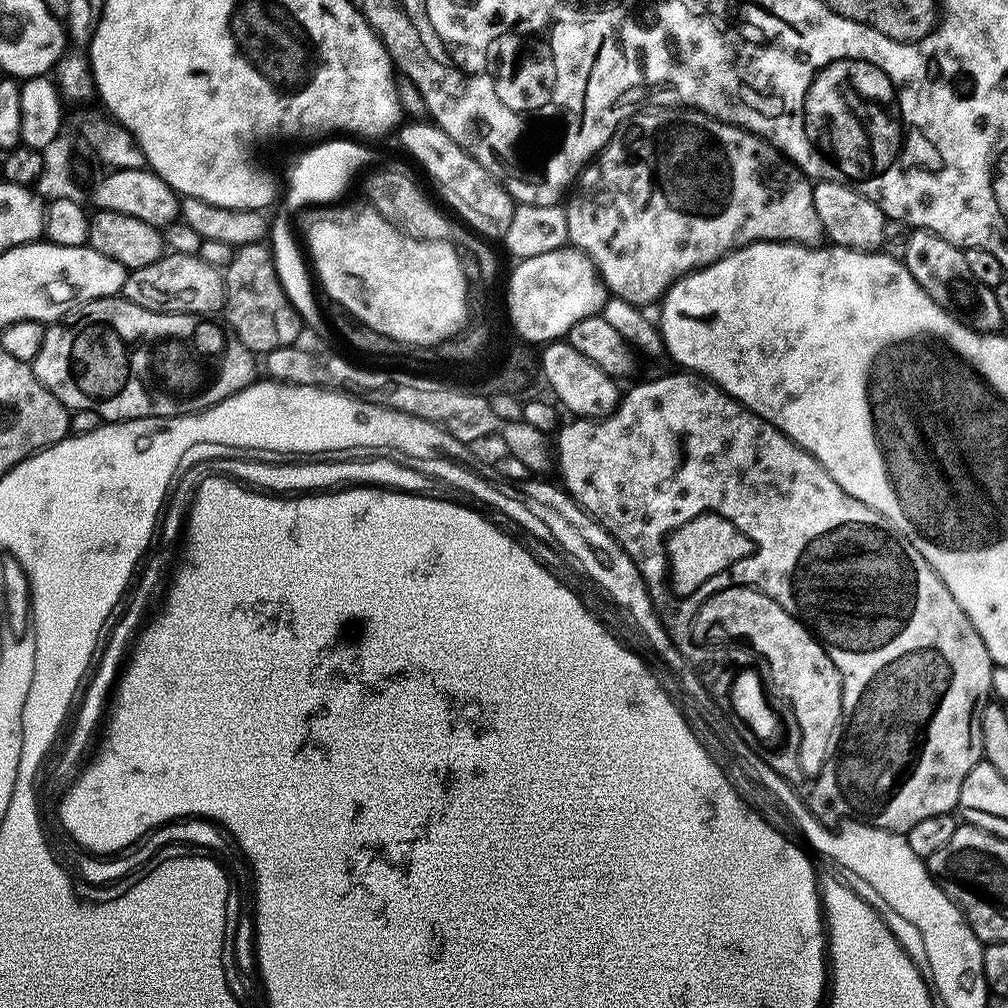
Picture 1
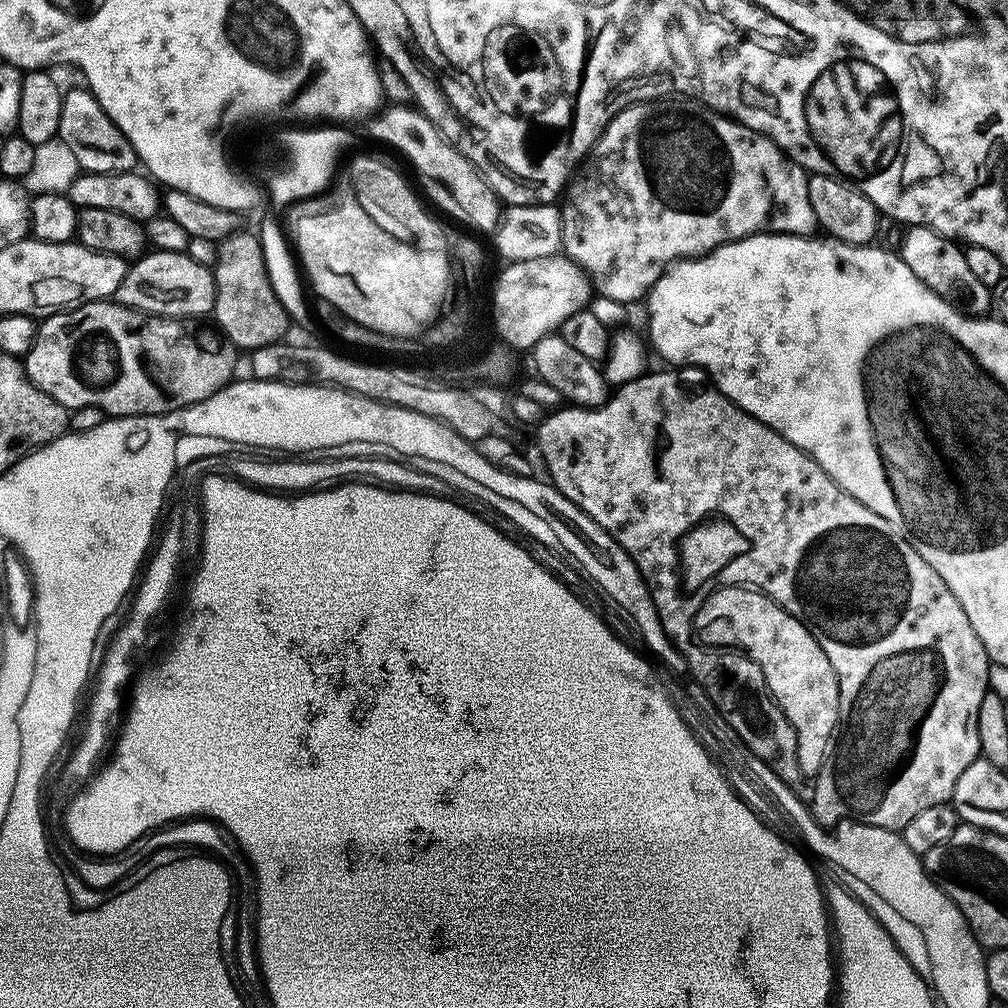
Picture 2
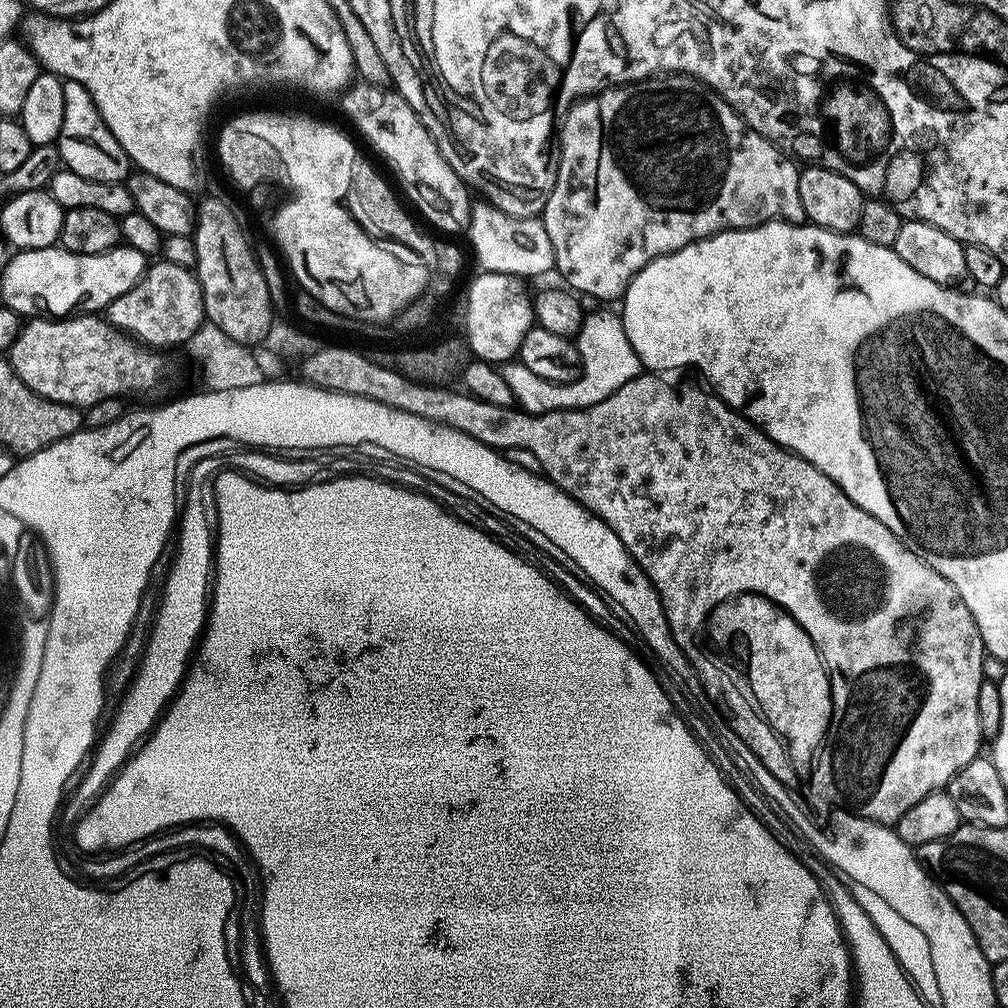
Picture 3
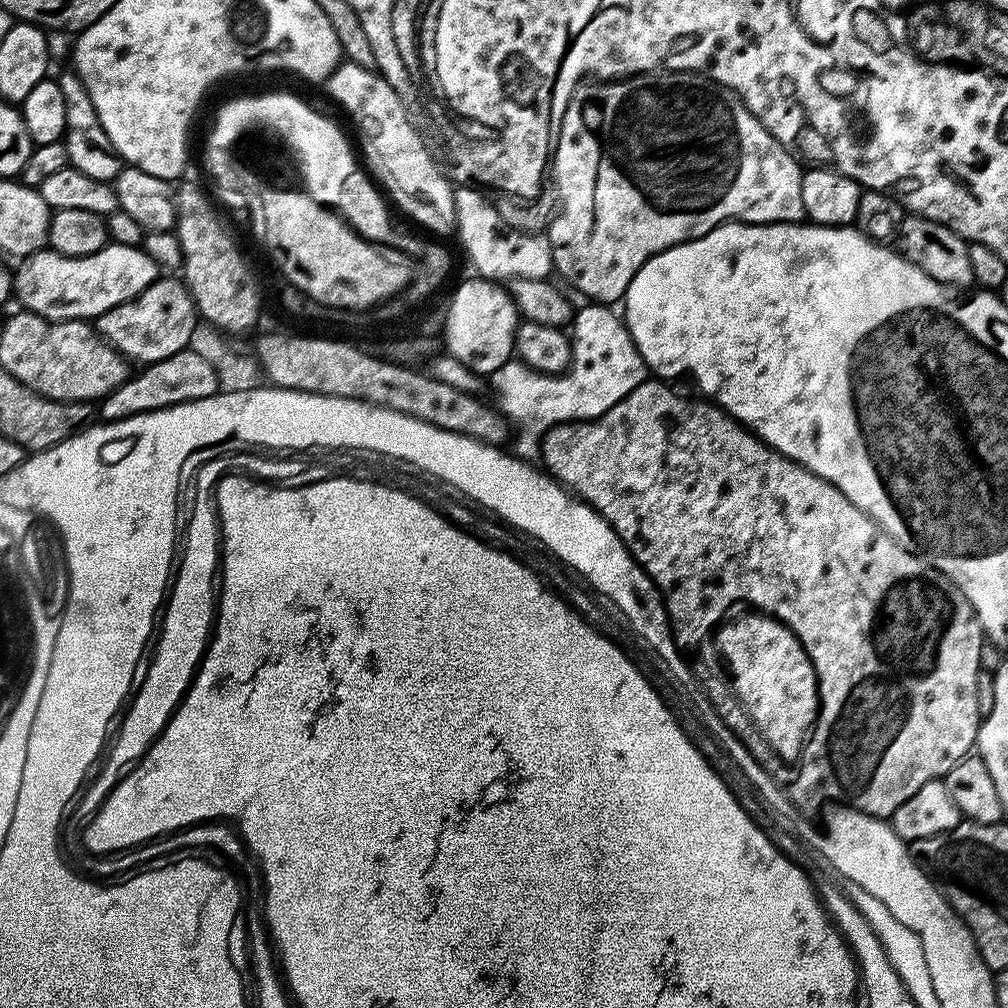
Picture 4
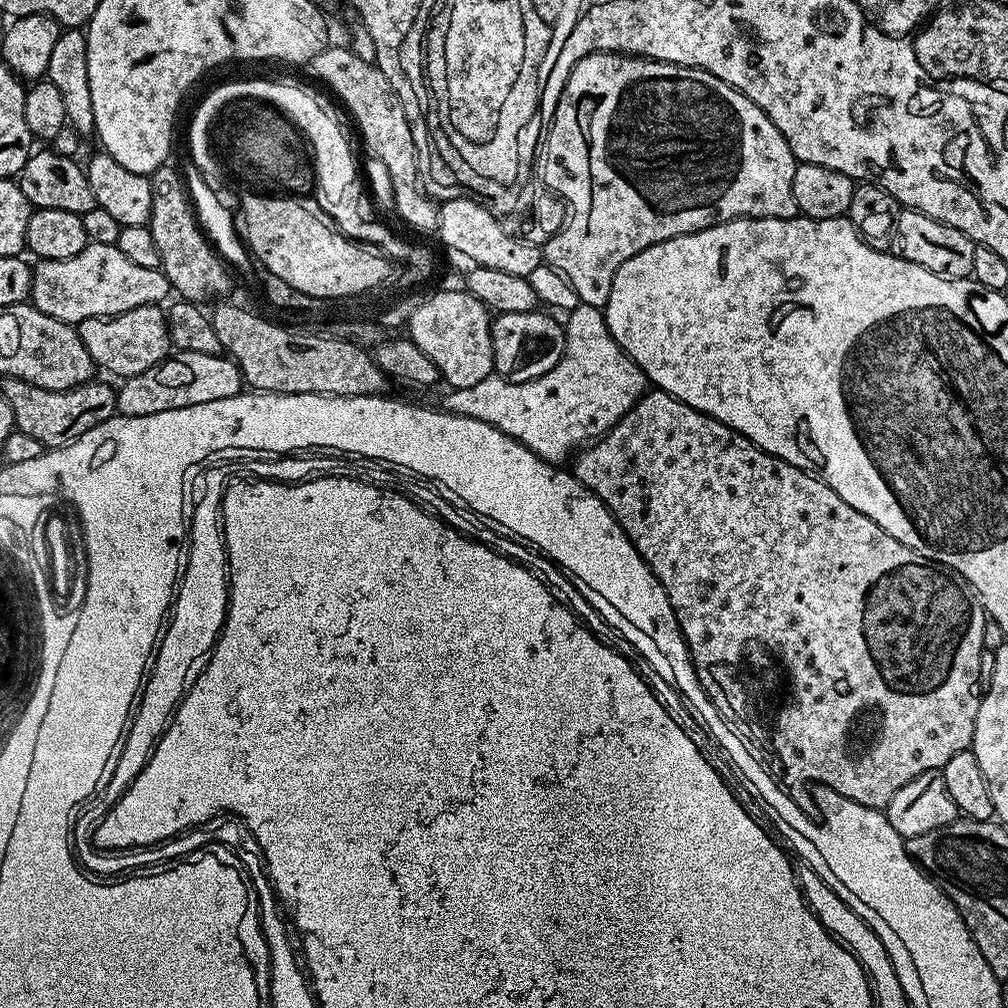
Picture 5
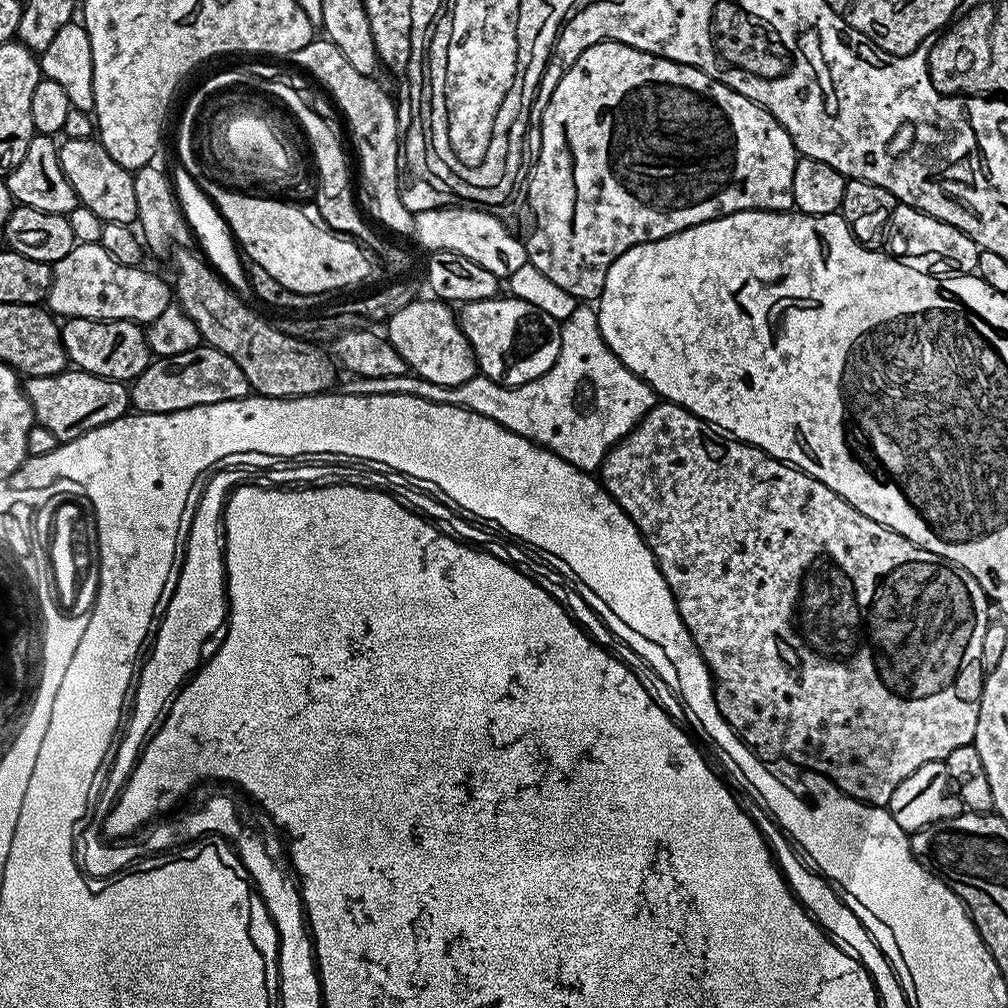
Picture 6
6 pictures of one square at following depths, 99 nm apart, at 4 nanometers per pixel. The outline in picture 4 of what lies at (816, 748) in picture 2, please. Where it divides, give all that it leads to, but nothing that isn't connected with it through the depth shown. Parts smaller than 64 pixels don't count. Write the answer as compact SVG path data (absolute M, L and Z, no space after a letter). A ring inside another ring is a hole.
M767 616L765 620L762 620L762 618L746 618L746 620L740 620L740 622L732 624L732 626L728 626L728 628L720 634L720 642L722 642L722 646L724 646L724 650L726 650L728 656L734 654L732 660L736 660L736 664L738 664L738 688L740 688L740 694L744 696L744 700L746 700L749 708L748 714L752 721L754 721L756 728L762 733L763 737L770 742L770 746L775 748L775 752L778 753L783 762L787 764L797 763L803 755L803 747L806 743L807 736L815 725L816 718L819 716L819 684L816 680L816 671L813 669L812 660L806 654L800 640L778 619Z

